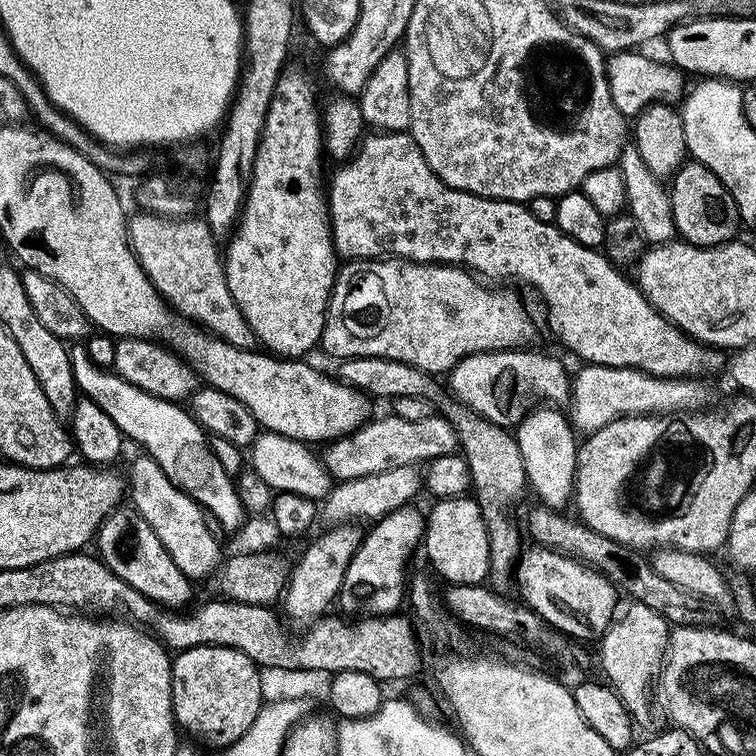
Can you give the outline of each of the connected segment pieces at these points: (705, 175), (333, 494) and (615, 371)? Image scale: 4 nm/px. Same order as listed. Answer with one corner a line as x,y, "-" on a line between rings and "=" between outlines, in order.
689,159
670,180
670,195
672,198
672,213
676,223
676,231
681,241
697,244
699,248
720,248
737,239
736,231
742,228
738,214
738,206
732,195
722,186
722,182
706,166
697,160
=
407,464
406,466
398,466
393,470
383,471
382,474
367,475
363,478
339,481
333,485
328,495
322,501
322,516
329,521
332,526
344,526
349,522
360,522
356,520
368,520
367,522
375,522
381,520
383,516
389,516
394,510
411,505
412,498
416,497
418,492
424,488
425,471
416,464
=
588,364
571,381
570,420
579,431
591,434
620,417
633,414
660,414
662,390
666,378
649,376
639,368
611,368
605,364

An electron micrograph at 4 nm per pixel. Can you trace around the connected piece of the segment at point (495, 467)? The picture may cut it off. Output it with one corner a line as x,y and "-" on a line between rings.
355,356
354,359
341,361
337,367
336,376
341,383
371,397
380,396
392,400
418,396
430,401
435,411
451,424
456,432
457,445
470,468
473,499
481,502
501,502
500,500
518,500
526,493
528,485
524,460
515,435
465,406
461,399
454,397
445,385
443,387
437,381
437,377
394,359
373,356

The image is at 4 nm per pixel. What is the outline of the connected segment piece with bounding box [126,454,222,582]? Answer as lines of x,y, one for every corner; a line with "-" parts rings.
140,454
140,457
133,462
128,476
126,475
126,484
130,489
130,496
132,492
131,507
147,522
150,530
154,530
154,534
158,534
158,542
162,542
162,546
166,546
166,554
170,554
170,558
174,558
174,566
178,566
178,570
182,570
182,574
199,582
203,576
211,577
220,568
222,563
220,544
216,541
215,534
208,529
210,520
204,508
188,497
185,492
178,490
174,486
174,482
170,482
170,478
166,478
166,474
162,474
162,466
158,466
158,462
154,462
147,454

